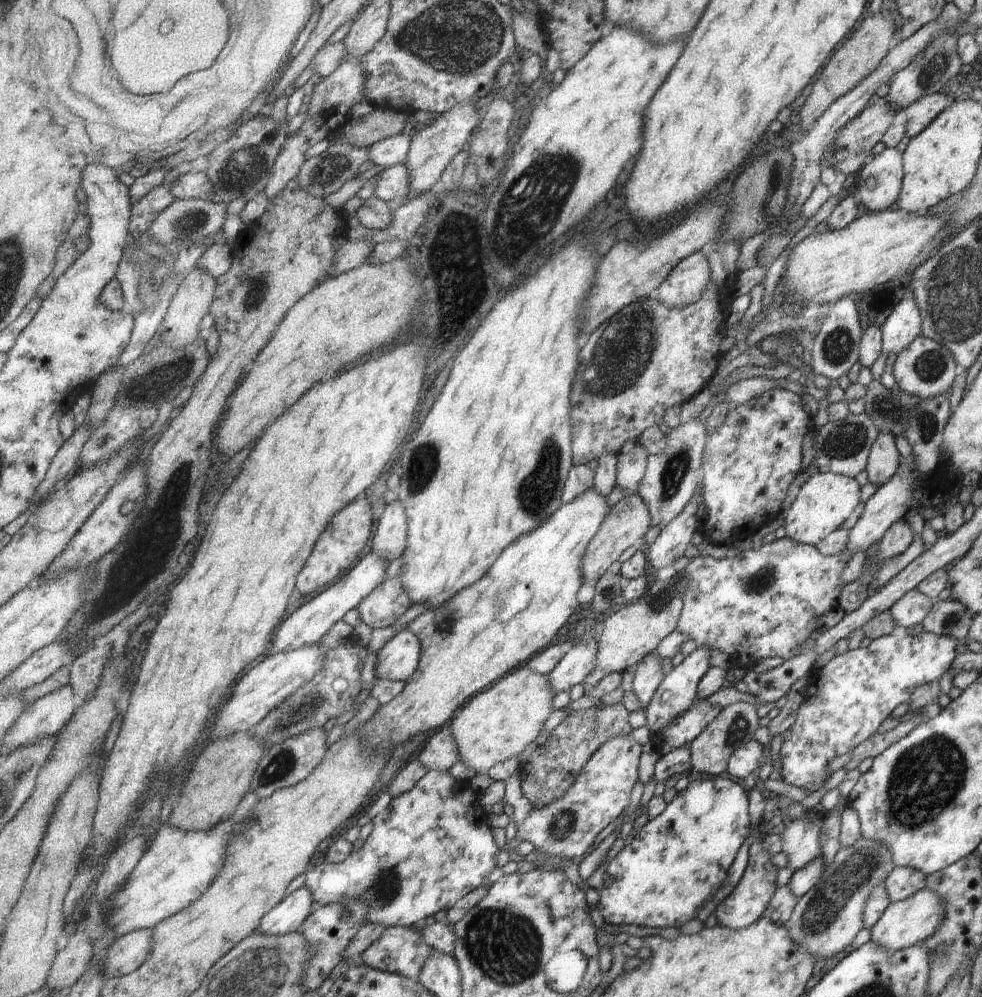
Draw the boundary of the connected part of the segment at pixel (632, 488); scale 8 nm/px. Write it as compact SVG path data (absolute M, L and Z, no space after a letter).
M627 442L627 444L623 446L622 452L618 454L618 476L616 486L624 492L624 497L633 496L633 494L639 492L647 470L649 457L650 454L647 454L647 450L638 442Z

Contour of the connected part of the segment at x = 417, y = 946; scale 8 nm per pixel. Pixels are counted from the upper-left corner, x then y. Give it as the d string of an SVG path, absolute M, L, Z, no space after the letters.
M388 927L387 932L363 952L363 960L375 970L419 980L434 950L418 928Z

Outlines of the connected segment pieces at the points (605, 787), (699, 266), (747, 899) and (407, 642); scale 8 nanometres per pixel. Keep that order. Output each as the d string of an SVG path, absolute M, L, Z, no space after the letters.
M623 736L623 738L613 738L604 744L583 768L581 774L573 780L573 786L569 792L565 792L563 798L555 800L553 804L543 808L534 808L529 814L529 818L517 829L517 837L521 841L530 841L537 852L543 857L557 856L573 860L576 856L583 856L589 852L589 848L595 844L595 838L603 832L611 823L616 822L619 816L625 812L625 808L631 804L631 790L640 781L639 768L642 750L641 746L633 736Z
M704 251L694 252L684 258L661 286L656 299L667 308L685 308L702 297L710 282L710 263Z
M759 837L756 839L756 842L751 843L748 848L747 865L740 879L713 911L719 925L733 930L742 929L757 922L775 890L777 868L770 862L772 855L762 848L762 839Z
M405 629L388 640L378 651L376 678L407 682L419 668L423 654L419 635Z

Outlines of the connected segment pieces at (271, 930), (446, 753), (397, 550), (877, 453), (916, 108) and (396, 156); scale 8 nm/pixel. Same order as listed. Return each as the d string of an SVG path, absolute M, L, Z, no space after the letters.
M307 886L299 888L291 896L286 896L281 904L263 918L256 932L270 936L299 933L315 908L315 898L311 890Z
M451 726L435 733L420 752L417 760L428 771L448 771L453 764L461 760L457 740L453 738Z
M395 500L384 507L378 519L378 526L372 538L370 553L392 562L403 555L407 547L409 518L401 500Z
M878 432L869 449L864 468L867 482L879 488L895 474L898 465L899 455L895 448L894 436L889 432Z
M937 92L923 95L917 101L906 106L903 109L903 114L905 114L905 125L903 125L905 136L913 138L916 134L919 134L950 103L951 101L947 100L945 94Z
M398 134L375 143L369 147L369 161L374 164L383 164L391 167L399 164L405 165L409 158L413 137L407 134Z

